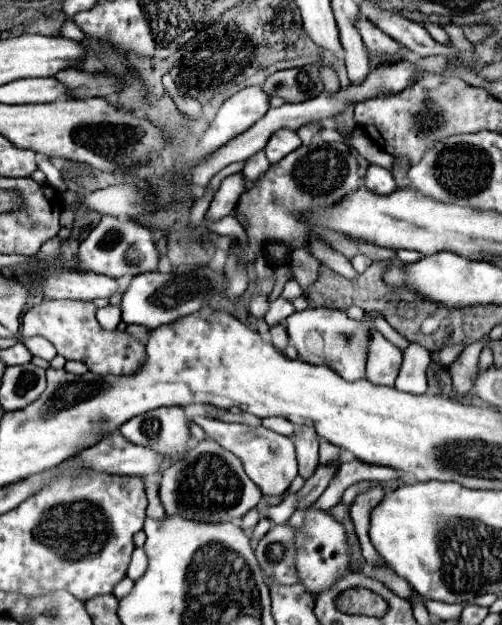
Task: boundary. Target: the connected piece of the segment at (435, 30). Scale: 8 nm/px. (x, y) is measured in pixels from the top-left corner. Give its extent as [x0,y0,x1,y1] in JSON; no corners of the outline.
[424,23,449,45]

